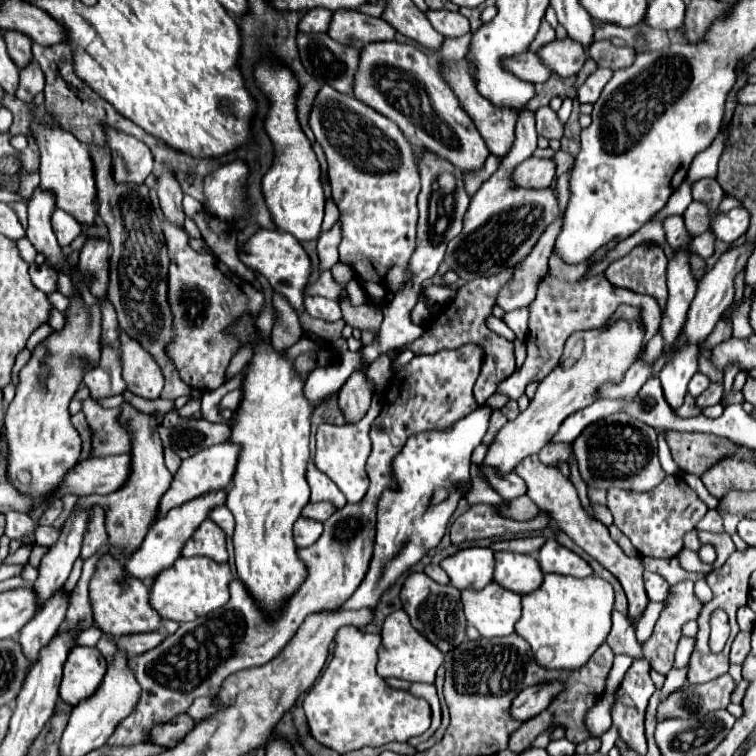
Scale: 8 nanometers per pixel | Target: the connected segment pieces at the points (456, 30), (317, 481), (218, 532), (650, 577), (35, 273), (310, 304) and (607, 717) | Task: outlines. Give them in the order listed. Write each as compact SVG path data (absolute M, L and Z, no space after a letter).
M429 9L425 17L443 37L461 37L469 33L469 21L461 13L453 13L447 9L437 9L437 11Z
M313 463L307 465L307 483L311 487L311 501L329 501L335 507L345 507L347 499L345 495L337 489L335 483L331 483L331 479L319 471Z
M205 519L201 527L189 537L183 547L183 557L205 555L217 563L227 563L227 549L225 549L225 533L213 521Z
M643 573L643 579L645 579L645 591L649 595L651 601L665 601L667 599L667 581L659 575L659 573Z
M31 263L29 265L29 275L33 279L33 285L37 289L41 289L43 293L49 293L49 291L55 291L57 289L57 273L53 267L49 267L47 263L45 265L37 265L37 263Z
M307 295L303 307L315 319L325 319L325 321L337 321L337 319L341 319L339 305L335 301L331 301L331 299L325 299L325 297L309 297Z
M615 693L611 695L603 695L589 713L585 713L585 727L591 735L601 737L603 733L607 733L611 729L611 705L615 701Z

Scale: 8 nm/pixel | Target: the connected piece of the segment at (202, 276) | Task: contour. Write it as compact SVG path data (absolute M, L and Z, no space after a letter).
M169 221L163 223L165 245L171 259L167 283L175 331L173 341L167 345L167 355L189 387L199 391L213 391L223 385L225 369L231 357L237 353L237 341L225 337L223 329L245 313L259 315L265 299L263 293L257 291L251 283L243 281L229 267L225 269L225 263L209 255L212 252L202 238L187 237L183 230L183 227L173 227Z

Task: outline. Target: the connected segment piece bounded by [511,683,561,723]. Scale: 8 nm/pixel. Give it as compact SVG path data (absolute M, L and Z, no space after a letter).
M547 683L547 685L535 685L523 689L511 703L511 715L517 721L529 721L535 715L539 715L551 699L561 691L559 683Z

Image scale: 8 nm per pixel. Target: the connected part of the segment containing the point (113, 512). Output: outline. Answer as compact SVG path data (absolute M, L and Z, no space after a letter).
M129 403L121 405L121 415L119 415L119 425L131 435L131 473L125 481L123 487L113 491L111 495L87 495L79 497L76 506L85 509L89 504L99 504L107 507L107 519L105 527L109 533L109 541L115 547L123 547L125 555L131 555L143 541L145 533L149 531L151 523L155 521L157 515L157 505L163 493L169 489L169 483L173 475L167 471L163 463L163 445L159 439L159 421L155 413L143 413L135 409Z

